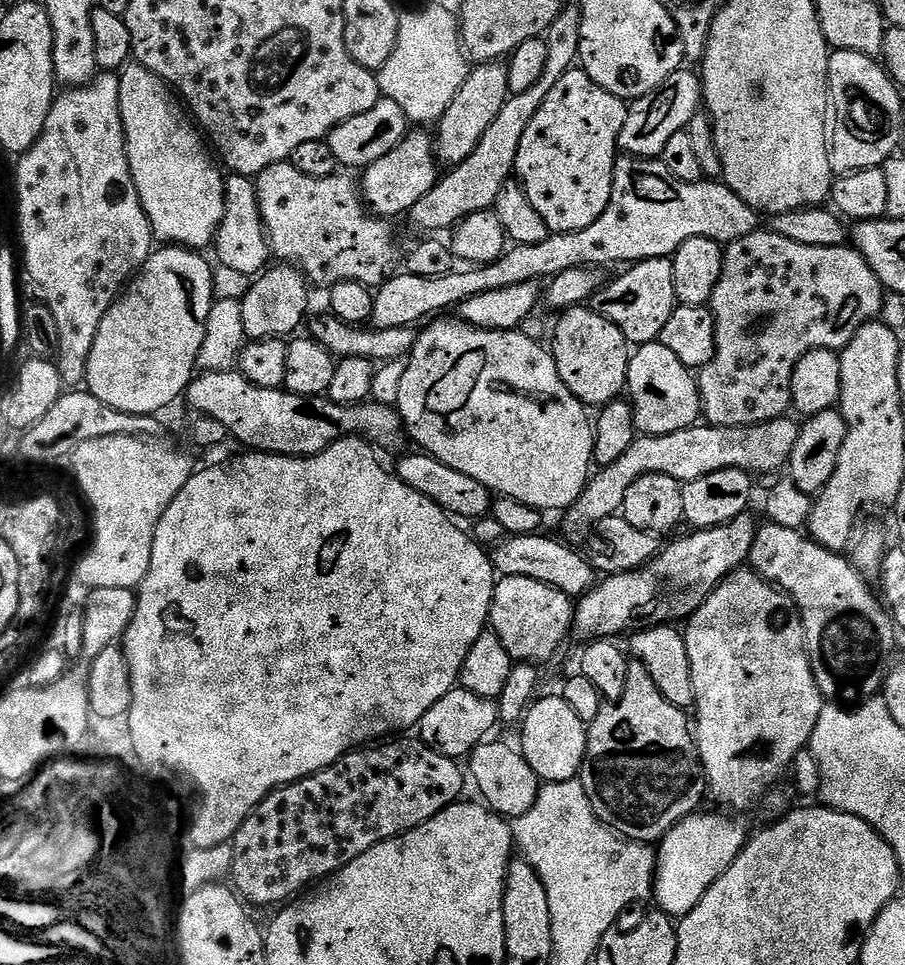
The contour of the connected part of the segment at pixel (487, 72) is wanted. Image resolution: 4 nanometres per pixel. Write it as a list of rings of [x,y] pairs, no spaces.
[[[503,63],[476,64],[469,71],[466,82],[462,82],[462,90],[454,94],[454,102],[442,114],[442,118],[434,128],[434,147],[437,161],[441,165],[455,166],[466,162],[470,154],[474,154],[478,142],[482,142],[482,134],[486,134],[490,122],[498,118],[498,110],[510,98],[508,90],[508,69]]]

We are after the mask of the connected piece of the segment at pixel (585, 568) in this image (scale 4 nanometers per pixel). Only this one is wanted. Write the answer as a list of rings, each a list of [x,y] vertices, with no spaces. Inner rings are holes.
[[[522,534],[521,536],[505,536],[501,544],[491,549],[492,567],[501,577],[534,578],[534,582],[542,582],[546,586],[554,586],[554,590],[562,590],[562,594],[573,598],[585,596],[598,583],[598,573],[591,563],[580,552],[567,548],[560,540],[551,540],[545,534]]]

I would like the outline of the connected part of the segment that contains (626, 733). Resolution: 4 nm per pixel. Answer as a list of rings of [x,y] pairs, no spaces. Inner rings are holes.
[[[638,662],[629,663],[626,688],[622,690],[620,700],[601,708],[598,718],[594,718],[587,729],[584,767],[580,769],[578,778],[596,817],[617,836],[651,845],[663,840],[676,823],[693,815],[703,805],[700,803],[704,796],[706,800],[706,777],[689,713],[670,703],[662,690],[654,686],[654,678],[650,678],[650,670],[646,670],[646,666]]]

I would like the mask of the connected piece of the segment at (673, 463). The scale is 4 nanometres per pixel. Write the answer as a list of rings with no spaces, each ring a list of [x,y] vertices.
[[[787,415],[779,416],[777,420],[771,420],[765,424],[752,424],[748,428],[713,428],[711,426],[693,426],[683,428],[674,434],[662,434],[661,436],[637,435],[635,442],[618,458],[618,462],[610,462],[610,466],[600,468],[589,479],[588,485],[582,490],[575,504],[570,509],[570,515],[580,524],[595,526],[600,520],[617,515],[624,507],[626,490],[638,482],[646,474],[666,474],[670,478],[681,482],[706,478],[706,474],[714,474],[718,470],[742,470],[749,474],[779,473],[785,467],[794,454],[794,445],[798,442],[800,424],[797,421],[788,420]]]

